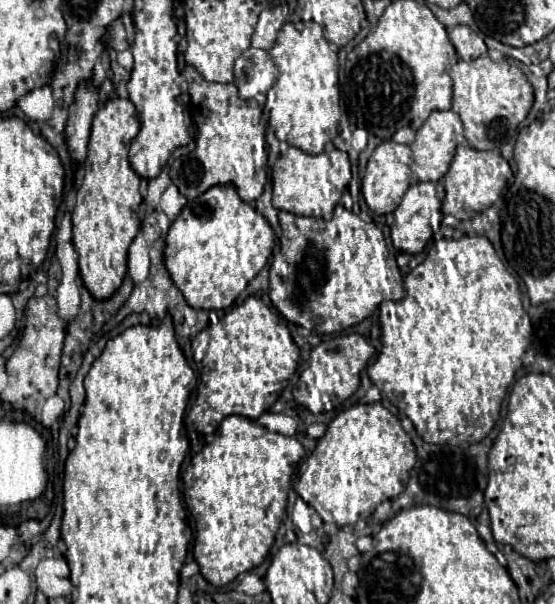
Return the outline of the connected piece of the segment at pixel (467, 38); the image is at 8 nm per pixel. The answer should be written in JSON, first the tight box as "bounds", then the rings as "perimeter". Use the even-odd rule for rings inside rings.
{"bounds":[448,25,488,61],"perimeter":[[[456,25],[448,29],[448,37],[462,61],[472,61],[488,51],[484,41],[466,25]]]}

